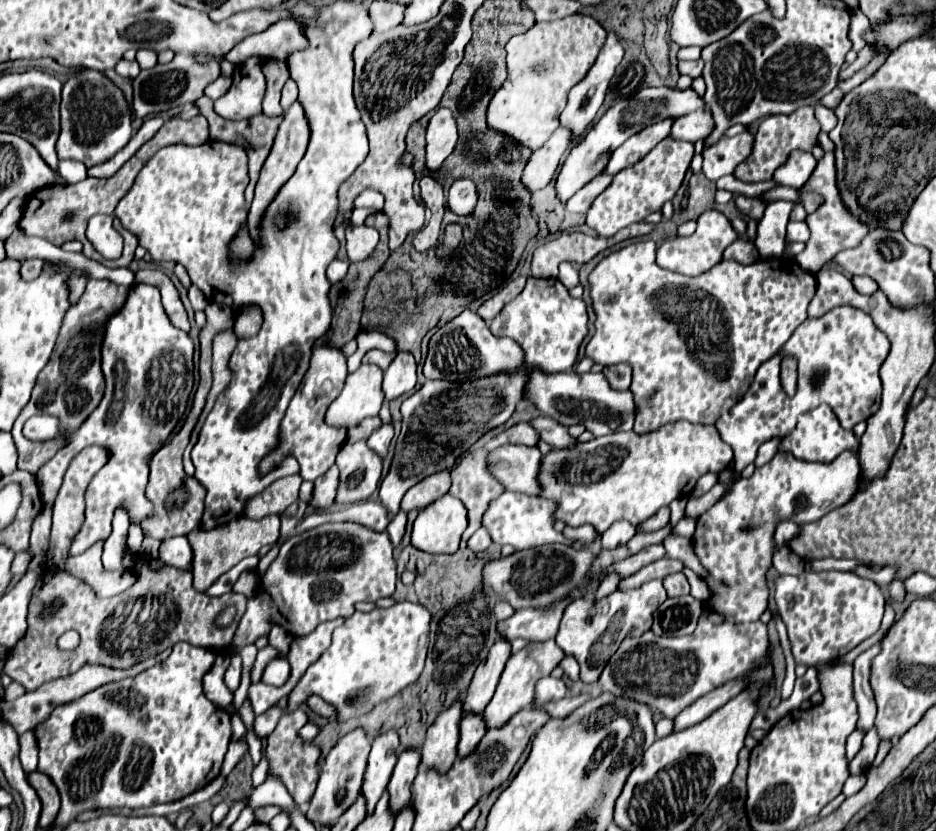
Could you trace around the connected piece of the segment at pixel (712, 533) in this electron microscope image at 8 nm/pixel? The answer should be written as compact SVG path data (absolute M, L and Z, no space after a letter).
M778 452L768 464L756 468L750 478L736 480L728 492L696 522L692 536L694 552L700 564L708 570L706 584L710 598L702 602L704 610L724 614L734 622L756 622L768 608L770 588L766 572L774 556L774 532L780 524L780 510L792 510L794 524L816 522L836 506L846 504L858 490L860 464L856 454L840 454L840 458L820 464Z

